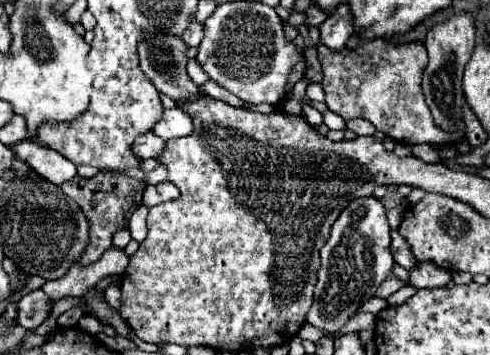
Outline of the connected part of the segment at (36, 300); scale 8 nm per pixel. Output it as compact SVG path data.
M37 288L29 294L25 294L21 300L19 300L19 314L17 314L17 320L23 328L29 328L29 330L35 330L37 326L41 326L47 318L49 318L49 312L51 312L51 304L49 304L49 298L47 294Z

